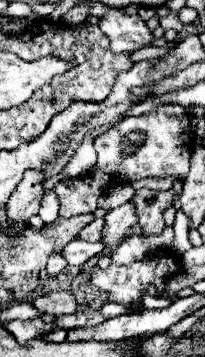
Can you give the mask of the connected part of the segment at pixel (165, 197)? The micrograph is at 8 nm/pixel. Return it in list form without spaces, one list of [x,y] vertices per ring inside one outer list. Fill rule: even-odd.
[[[141,188],[135,192],[133,200],[137,204],[137,216],[139,216],[139,226],[143,234],[161,234],[165,228],[163,222],[163,212],[173,204],[175,192],[155,192],[149,188]]]

